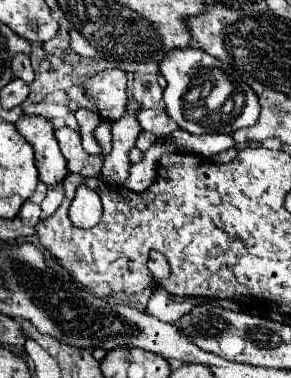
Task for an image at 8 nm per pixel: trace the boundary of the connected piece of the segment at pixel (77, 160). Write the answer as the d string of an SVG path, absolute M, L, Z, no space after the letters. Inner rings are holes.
M67 126L56 129L54 134L71 173L89 178L95 177L101 172L107 155L97 157L88 154L82 147L80 136Z

